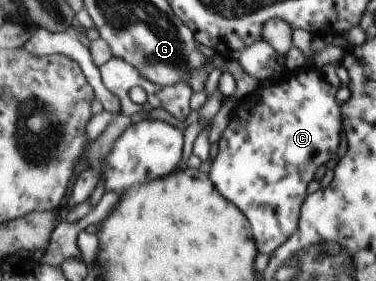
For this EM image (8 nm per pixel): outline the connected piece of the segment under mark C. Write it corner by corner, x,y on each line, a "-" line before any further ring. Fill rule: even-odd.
307,67
292,72
292,76
280,84
268,88
256,87
239,98
229,117
228,126
221,132
217,153
211,162
208,176
215,188
247,217
258,252
270,255
276,247
286,242
296,230
298,208
302,208
306,186
314,176
314,170
332,158
340,138
340,111
334,96
337,90
318,76
318,70

